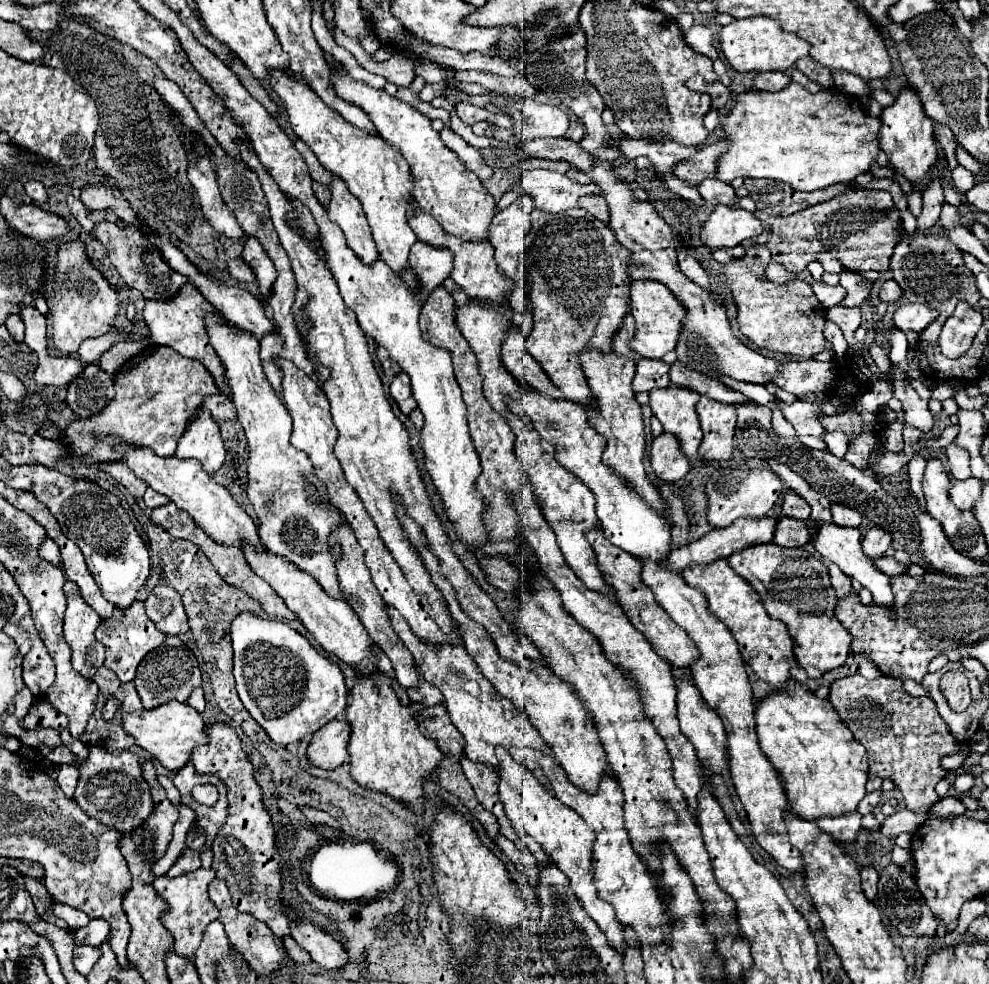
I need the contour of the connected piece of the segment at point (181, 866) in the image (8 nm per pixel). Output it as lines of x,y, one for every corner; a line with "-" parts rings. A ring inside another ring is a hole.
184,850
184,854
180,854
180,858
174,862
174,866
168,870
168,876
180,876
184,872
190,872
194,868
198,868
198,862
196,862
196,854
192,850

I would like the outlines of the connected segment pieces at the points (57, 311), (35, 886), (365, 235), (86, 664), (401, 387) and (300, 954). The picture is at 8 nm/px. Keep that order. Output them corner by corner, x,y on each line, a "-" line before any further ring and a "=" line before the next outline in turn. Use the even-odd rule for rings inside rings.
82,242
60,244
54,264
54,276
46,284
46,300
50,306
46,320
52,326
54,346
64,354
74,354
86,338
98,338
112,328
120,300
106,278
88,262
=
26,878
26,888
28,888
30,896
32,896
32,902
34,902
40,918
46,920
46,922
50,922
50,924
54,924
54,926
58,926
58,928
67,929
68,925
66,922
60,920
60,918
56,918
56,916
52,914
52,908
50,908
50,906
54,904
54,900
52,900
52,896
48,894
44,882
42,882
42,880
36,880
36,878
=
336,176
332,178
330,190
332,190
332,202
328,208
330,220
342,228
350,250
354,250
354,254
368,266
374,264
380,254
376,250
376,242
372,238
360,200
356,200
356,196
352,196
346,184
=
74,582
64,584
68,608
64,616
64,638
72,648
72,666
82,676
92,678
104,664
104,646
94,638
94,630
100,624
100,616
84,602
=
400,372
392,380
392,384
390,384
390,396
396,400
396,404
402,410
402,414
410,414
416,408
416,400
414,400
412,388
410,388
410,378
404,372
=
288,936
288,938
282,938
282,942
284,942
284,948
286,948
286,952
288,952
288,956
296,962
296,964
304,964
304,962
310,962
310,956
296,944
296,942
292,942
292,938

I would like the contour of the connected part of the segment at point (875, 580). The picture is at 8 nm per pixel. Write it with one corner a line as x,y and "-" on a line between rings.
824,524
818,528
818,532
812,534
812,544
814,548
832,564
836,564
846,576
858,580
864,588
872,592
872,602
878,606
888,606
894,608
894,596
892,596
892,586
890,586
890,576
886,576
882,570
878,570
870,558
864,556
860,550
860,530
858,528
840,528
836,524

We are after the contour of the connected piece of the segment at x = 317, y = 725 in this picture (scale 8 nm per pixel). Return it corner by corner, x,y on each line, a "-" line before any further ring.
240,614
232,622
236,690
250,716
276,744
298,742
314,734
346,708
344,674
332,660
320,656
312,644
280,620

